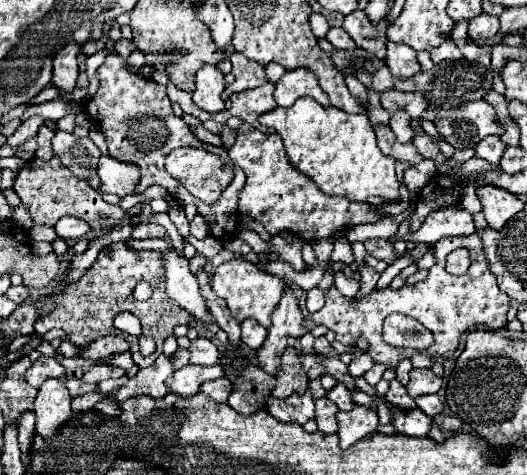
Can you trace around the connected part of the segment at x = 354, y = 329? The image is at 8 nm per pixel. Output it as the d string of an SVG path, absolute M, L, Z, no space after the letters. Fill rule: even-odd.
M473 233L469 237L445 237L445 239L441 239L435 247L435 259L437 259L437 263L431 267L425 281L405 285L401 289L391 289L391 287L387 287L383 291L375 289L375 291L363 295L361 299L349 299L349 297L341 295L335 289L335 285L331 285L329 289L325 289L323 309L313 313L313 315L305 315L303 327L313 329L315 325L325 325L331 331L335 331L337 341L341 341L343 345L351 345L359 337L363 337L371 343L367 353L375 359L375 363L385 363L387 367L397 367L401 359L411 359L417 351L391 347L381 339L383 321L391 313L409 315L433 333L431 347L421 351L421 353L431 355L433 359L451 357L459 347L461 335L467 331L473 331L473 329L493 329L495 331L495 329L503 329L507 325L507 311L509 311L511 299L507 293L503 293L497 287L497 281L495 281L493 273L489 271L489 261L483 253L483 243L477 237L477 233ZM459 247L467 249L469 257L471 257L471 267L463 277L455 277L455 275L445 271L445 257L453 249L459 249Z

